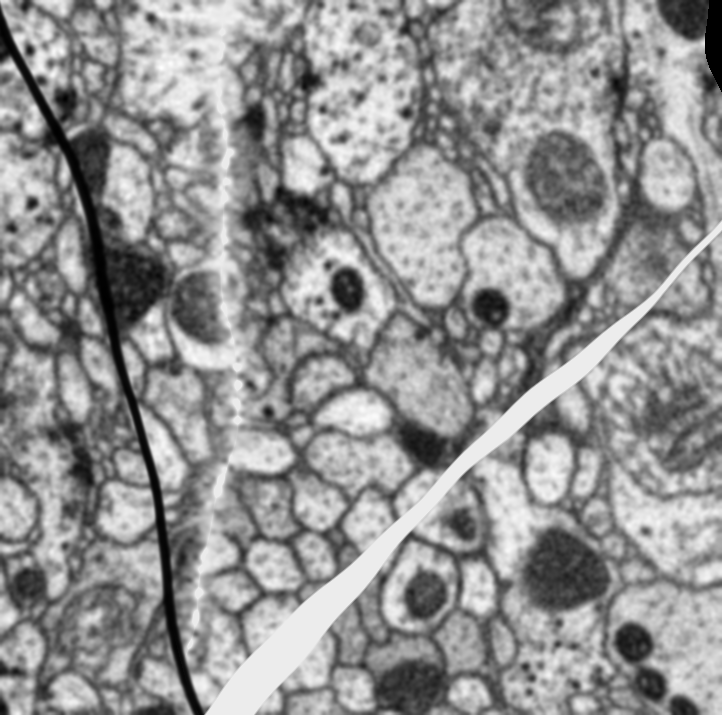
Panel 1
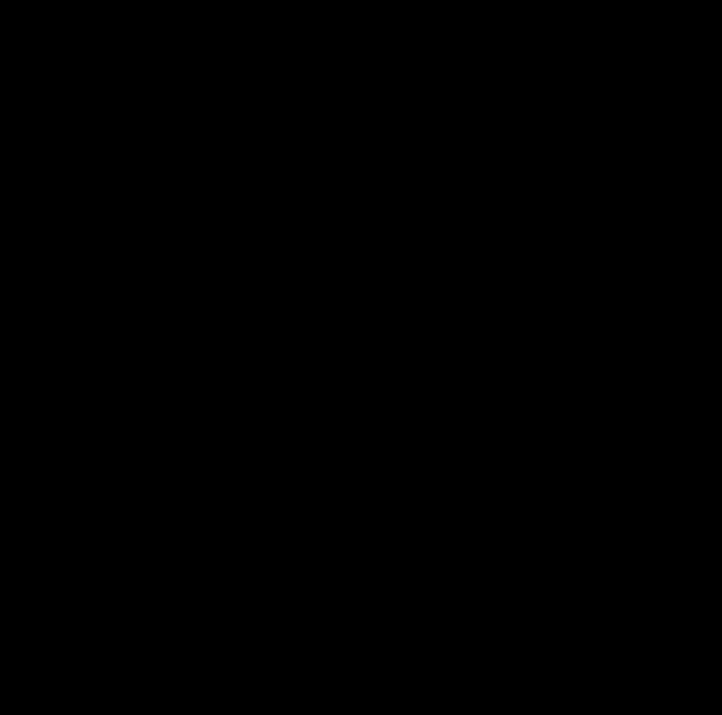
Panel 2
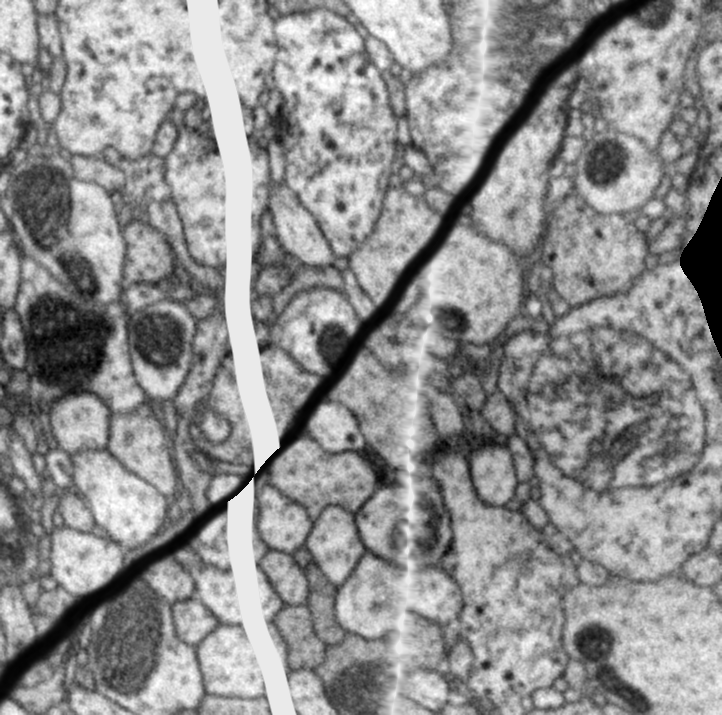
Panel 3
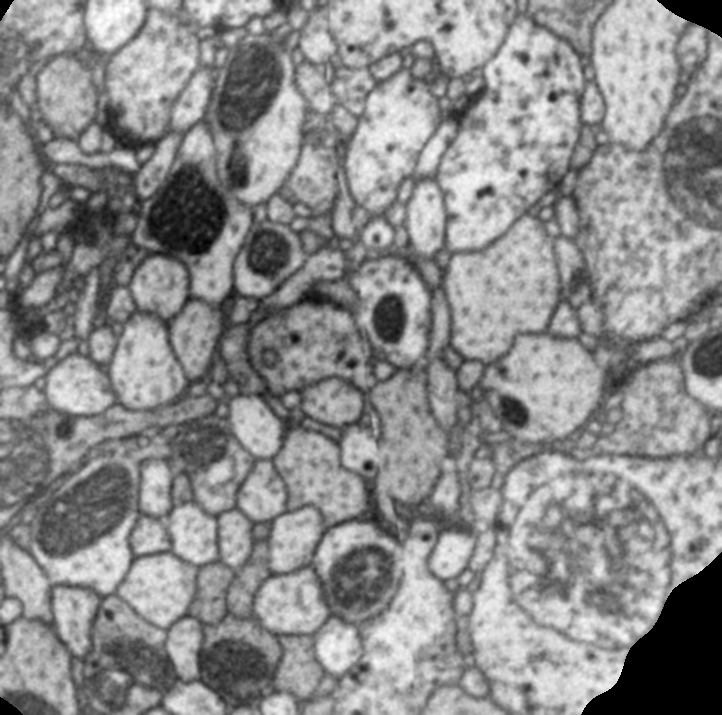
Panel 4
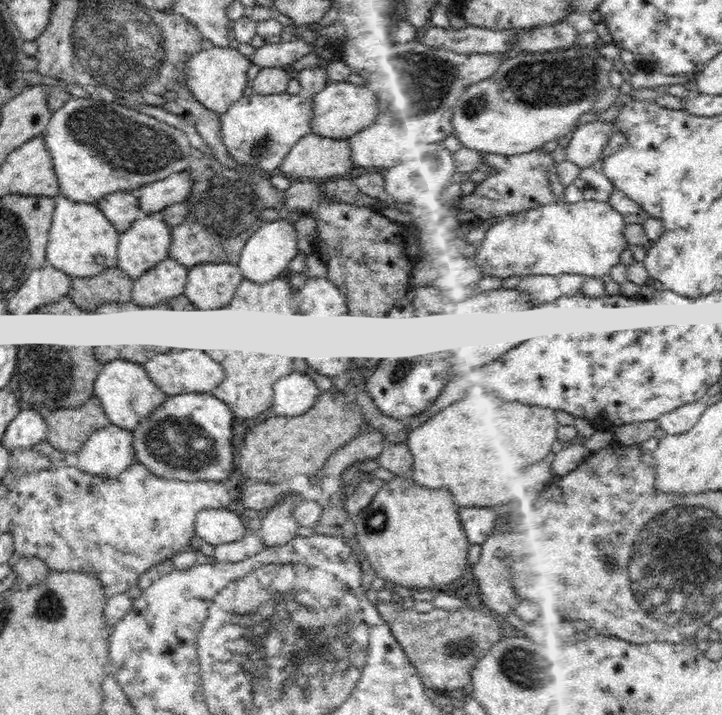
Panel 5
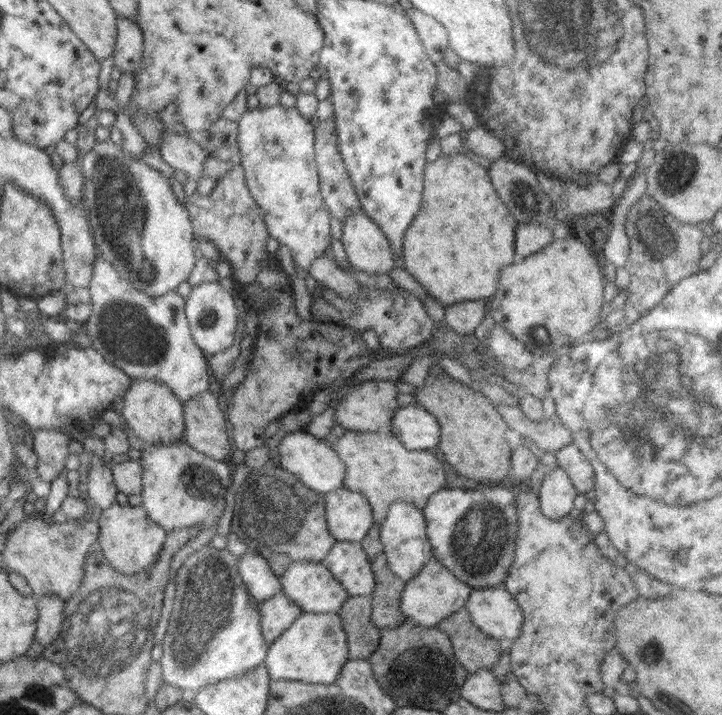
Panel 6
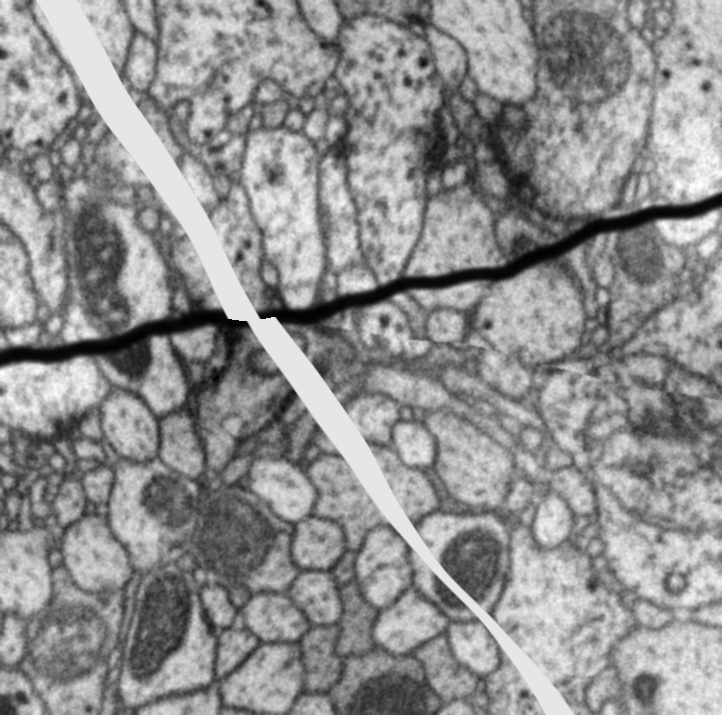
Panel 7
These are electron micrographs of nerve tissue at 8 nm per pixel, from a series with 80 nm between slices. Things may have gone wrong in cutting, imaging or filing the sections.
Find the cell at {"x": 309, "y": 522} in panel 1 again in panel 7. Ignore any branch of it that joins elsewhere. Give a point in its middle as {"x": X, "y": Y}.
{"x": 318, "y": 545}

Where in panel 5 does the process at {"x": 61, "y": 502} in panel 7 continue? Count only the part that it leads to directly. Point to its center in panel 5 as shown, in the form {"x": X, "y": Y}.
{"x": 277, "y": 56}

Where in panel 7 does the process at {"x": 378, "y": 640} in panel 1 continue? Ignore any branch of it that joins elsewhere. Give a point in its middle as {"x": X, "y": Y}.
{"x": 358, "y": 620}

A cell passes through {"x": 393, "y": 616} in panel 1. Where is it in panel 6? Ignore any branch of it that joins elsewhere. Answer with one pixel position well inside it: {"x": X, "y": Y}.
{"x": 435, "y": 593}

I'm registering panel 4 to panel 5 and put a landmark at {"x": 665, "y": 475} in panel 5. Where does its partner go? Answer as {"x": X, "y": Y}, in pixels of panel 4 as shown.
{"x": 636, "y": 147}

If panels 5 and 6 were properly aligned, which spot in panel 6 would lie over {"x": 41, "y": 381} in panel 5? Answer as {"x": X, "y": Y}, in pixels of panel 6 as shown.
{"x": 426, "y": 680}

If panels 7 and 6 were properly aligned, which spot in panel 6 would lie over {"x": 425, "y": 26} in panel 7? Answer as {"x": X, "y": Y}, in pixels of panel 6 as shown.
{"x": 405, "y": 7}

